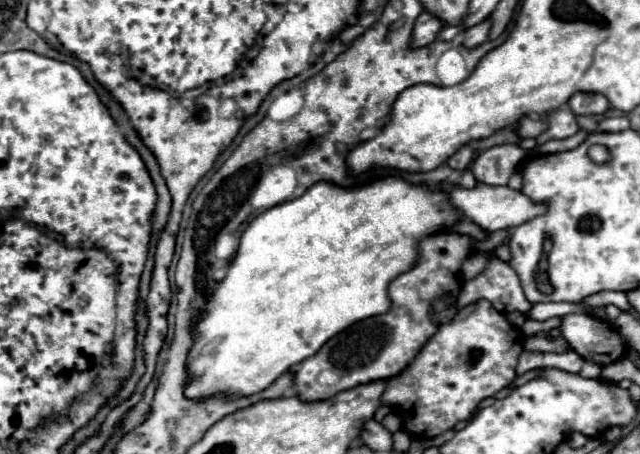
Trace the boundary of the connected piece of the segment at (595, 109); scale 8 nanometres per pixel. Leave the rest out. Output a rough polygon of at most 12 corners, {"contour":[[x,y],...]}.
{"contour":[[573,93],[567,101],[575,115],[609,109],[601,93]]}

